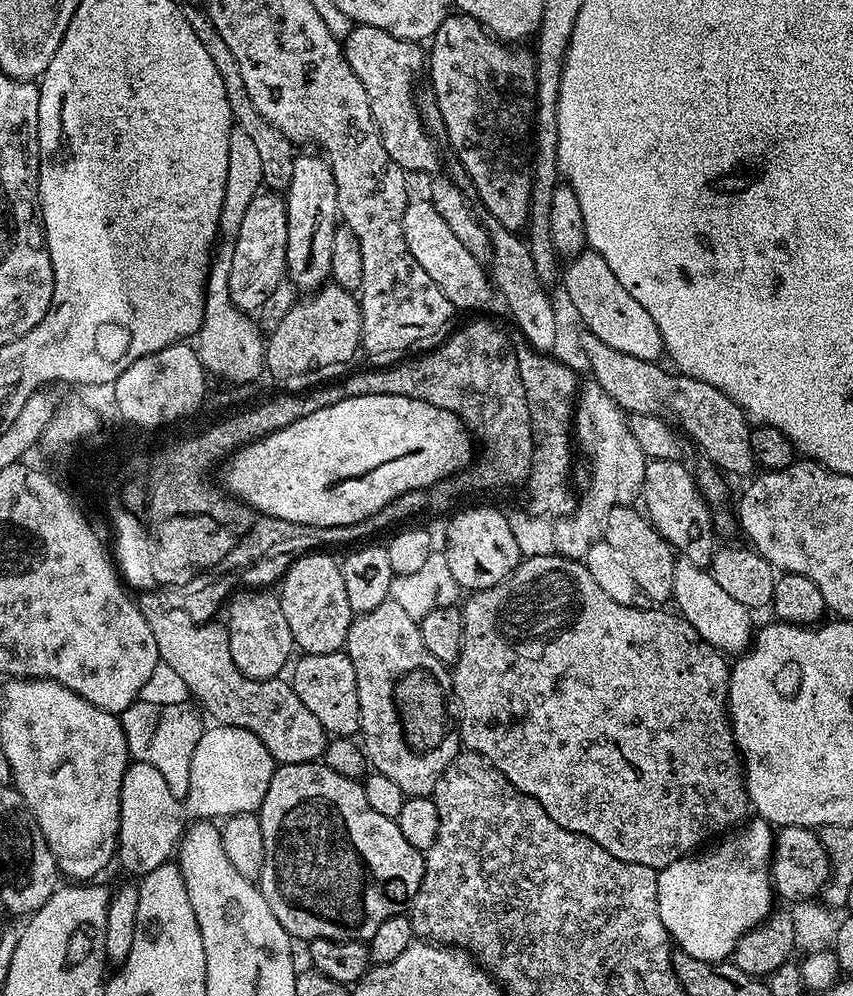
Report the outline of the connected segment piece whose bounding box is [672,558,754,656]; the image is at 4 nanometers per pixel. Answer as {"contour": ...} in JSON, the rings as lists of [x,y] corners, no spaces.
{"contour":[[[683,558],[677,559],[672,600],[676,604],[675,611],[694,626],[706,643],[715,646],[722,654],[736,656],[748,650],[754,636],[751,609],[730,598],[730,594],[714,582],[708,568],[700,568]]]}

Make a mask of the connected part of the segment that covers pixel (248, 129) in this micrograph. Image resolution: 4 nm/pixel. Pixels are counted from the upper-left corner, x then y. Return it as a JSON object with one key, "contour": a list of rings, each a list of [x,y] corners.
{"contour":[[[182,6],[183,13],[186,14],[186,20],[190,22],[190,26],[194,29],[194,34],[201,39],[202,46],[206,49],[206,54],[214,61],[214,66],[218,69],[218,74],[222,77],[222,84],[225,87],[227,102],[230,104],[233,121],[237,127],[240,127],[254,141],[257,147],[257,153],[261,158],[263,185],[269,191],[287,191],[290,182],[290,176],[293,173],[293,162],[296,157],[294,145],[278,131],[276,127],[270,126],[268,122],[257,110],[247,93],[246,84],[239,73],[238,62],[234,59],[234,54],[227,48],[226,42],[223,41],[221,34],[215,29],[213,22],[210,20],[207,11],[189,6]]]}

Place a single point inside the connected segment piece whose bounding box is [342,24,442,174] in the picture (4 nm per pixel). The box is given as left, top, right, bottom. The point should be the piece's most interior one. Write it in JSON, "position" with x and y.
{"position":[388,67]}

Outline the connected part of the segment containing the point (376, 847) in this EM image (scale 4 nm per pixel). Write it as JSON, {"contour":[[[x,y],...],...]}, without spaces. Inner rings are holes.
{"contour":[[[313,762],[311,764],[281,764],[275,769],[270,780],[269,789],[262,799],[258,809],[258,815],[262,822],[262,842],[266,842],[266,862],[262,866],[262,874],[258,881],[260,893],[266,898],[270,910],[274,910],[274,918],[282,922],[288,935],[297,941],[307,942],[326,938],[327,940],[363,940],[372,939],[374,930],[382,926],[382,922],[389,920],[391,916],[401,915],[411,905],[414,894],[422,882],[424,873],[424,853],[418,851],[398,830],[396,821],[370,810],[370,802],[366,802],[363,783],[359,779],[352,779],[338,774],[325,762]]]}

